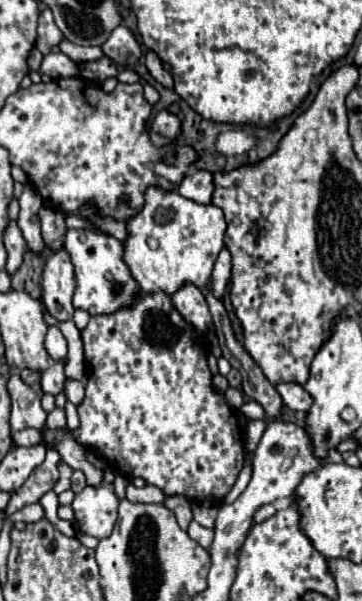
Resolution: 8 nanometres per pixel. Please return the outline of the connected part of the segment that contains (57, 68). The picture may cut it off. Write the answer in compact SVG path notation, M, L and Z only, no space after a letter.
M48 54L44 56L44 62L42 62L42 68L40 68L42 74L48 74L52 80L58 80L58 78L74 78L78 76L78 66L66 56L66 54Z

